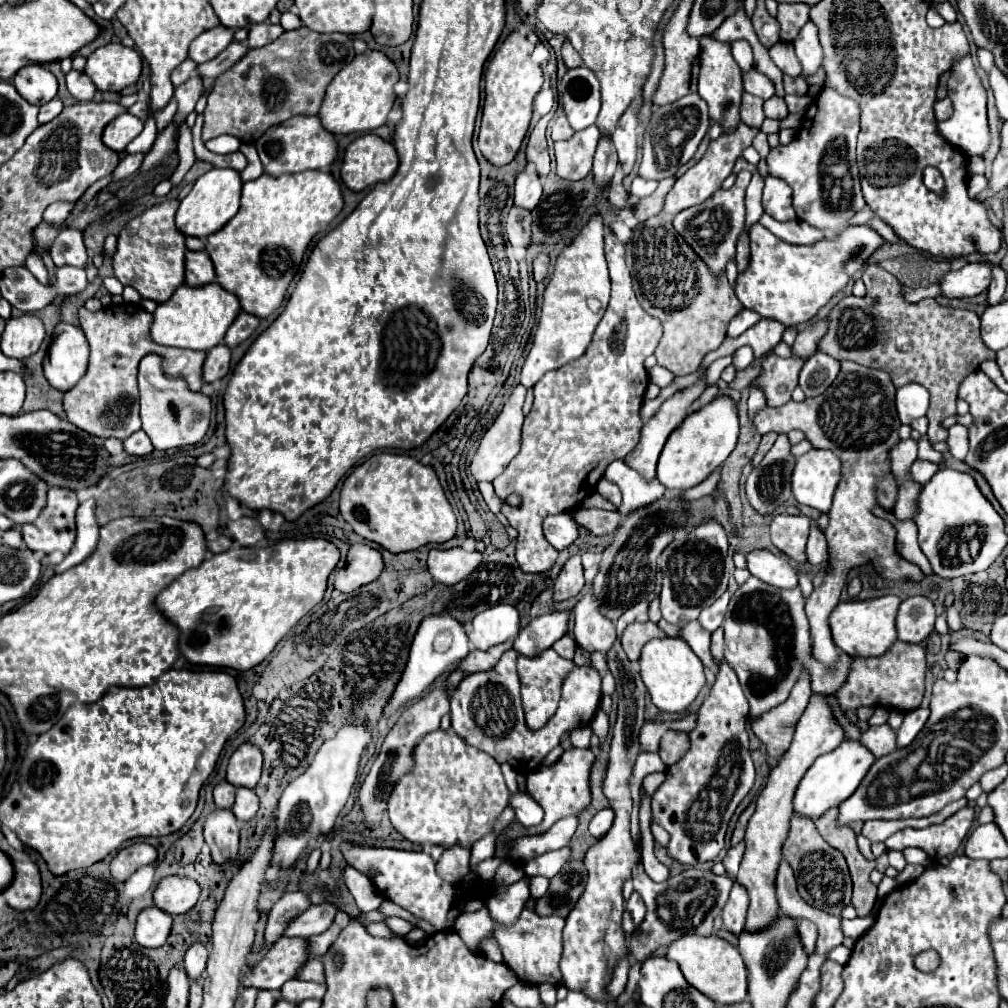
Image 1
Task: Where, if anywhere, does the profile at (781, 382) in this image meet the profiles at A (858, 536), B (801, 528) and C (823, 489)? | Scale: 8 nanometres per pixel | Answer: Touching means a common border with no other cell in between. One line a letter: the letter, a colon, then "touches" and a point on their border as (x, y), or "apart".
A: touches (780, 405)
B: apart
C: apart

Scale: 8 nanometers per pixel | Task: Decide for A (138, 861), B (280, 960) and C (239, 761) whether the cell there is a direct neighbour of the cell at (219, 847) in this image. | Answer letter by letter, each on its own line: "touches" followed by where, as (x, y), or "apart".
A: apart
B: apart
C: apart

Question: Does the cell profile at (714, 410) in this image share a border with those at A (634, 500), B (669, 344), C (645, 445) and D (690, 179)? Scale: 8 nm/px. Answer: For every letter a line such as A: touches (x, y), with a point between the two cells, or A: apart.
A: touches (661, 483)
B: apart
C: touches (666, 441)
D: apart

